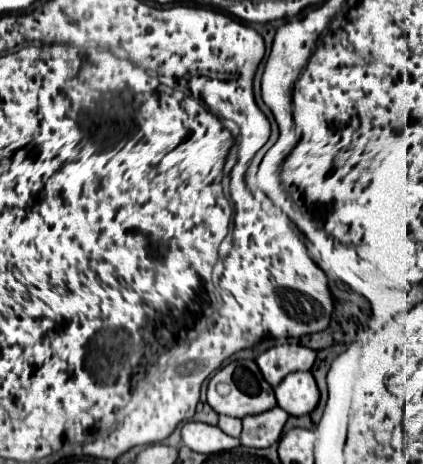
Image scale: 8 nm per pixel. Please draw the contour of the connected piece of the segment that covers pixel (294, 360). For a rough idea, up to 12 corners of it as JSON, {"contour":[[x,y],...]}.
{"contour":[[278,344],[256,358],[264,380],[276,386],[286,374],[310,370],[316,352]]}

